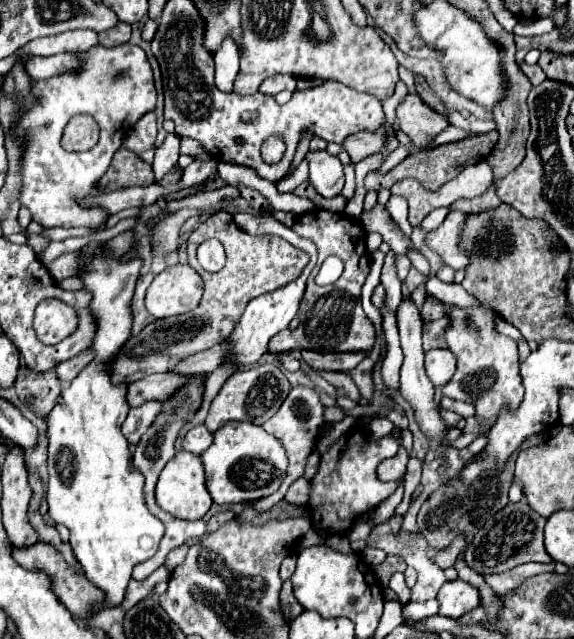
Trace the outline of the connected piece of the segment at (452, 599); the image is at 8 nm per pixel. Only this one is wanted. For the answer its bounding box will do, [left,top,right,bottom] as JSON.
[438,580,480,618]

